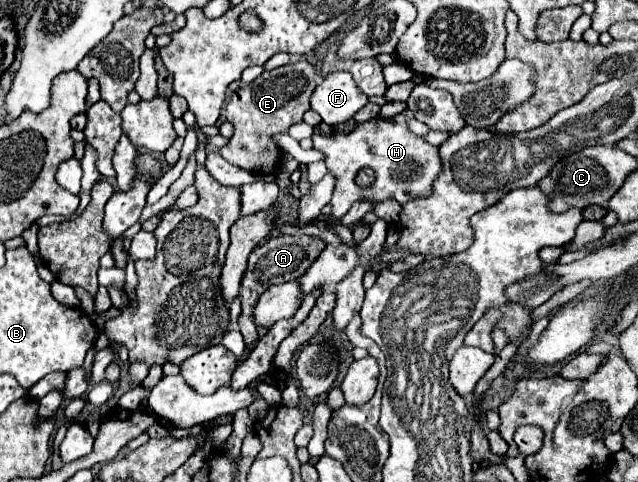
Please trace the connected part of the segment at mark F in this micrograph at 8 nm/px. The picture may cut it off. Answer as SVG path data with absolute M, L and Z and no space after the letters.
M334 71L312 93L312 109L328 125L340 125L368 103L348 71Z

